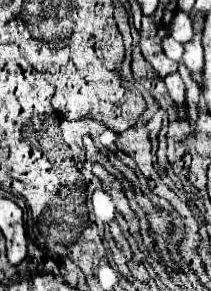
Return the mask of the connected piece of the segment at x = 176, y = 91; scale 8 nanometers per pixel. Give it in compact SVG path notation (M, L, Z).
M173 73L169 77L165 77L165 85L167 85L167 91L169 91L169 97L173 99L173 103L177 105L177 117L179 117L179 123L185 121L185 85L179 77L179 73Z

